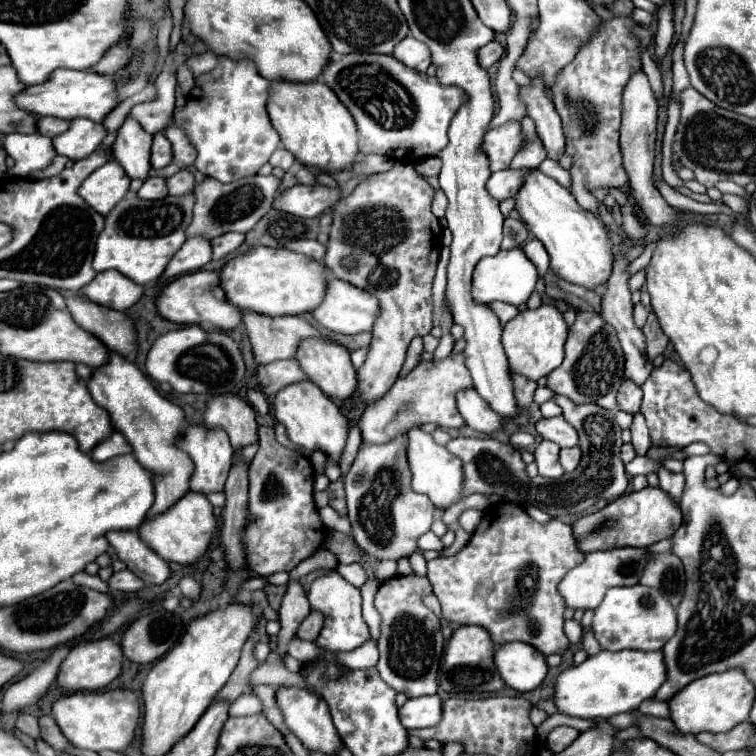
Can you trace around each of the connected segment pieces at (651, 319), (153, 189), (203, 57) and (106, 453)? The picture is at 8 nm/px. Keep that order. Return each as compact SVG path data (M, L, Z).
M654 314L648 316L644 328L642 328L644 336L646 336L646 352L648 352L648 360L654 360L658 354L664 352L664 348L668 346L668 338L666 334L662 332L660 324L658 324L658 318Z
M148 178L136 194L142 200L158 200L158 198L168 194L166 192L166 182L164 182L164 178Z
M208 50L208 52L204 52L204 54L198 54L198 56L192 56L192 58L186 60L186 64L192 68L194 76L212 70L212 68L216 66L216 62L218 62L218 56L216 56L212 50Z
M112 432L112 436L108 440L104 440L100 446L96 446L92 450L92 460L94 462L106 462L114 456L120 456L120 454L130 454L132 448L126 444L124 436L120 432Z

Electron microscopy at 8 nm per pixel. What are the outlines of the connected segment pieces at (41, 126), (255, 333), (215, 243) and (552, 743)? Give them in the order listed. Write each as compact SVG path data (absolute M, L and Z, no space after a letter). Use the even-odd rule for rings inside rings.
M36 116L36 130L44 136L58 136L60 132L64 132L68 128L68 122L66 120L60 120L60 118L44 118L44 116Z
M254 312L244 314L244 324L252 342L254 358L260 366L266 366L276 360L296 358L298 346L302 340L314 336L322 338L310 322L300 316L280 316L268 318Z
M226 232L218 238L212 240L212 252L214 252L214 260L220 260L228 254L232 254L234 250L238 250L244 242L244 234L238 234L238 232Z
M558 726L548 734L548 748L552 752L562 752L566 746L570 746L576 738L578 738L578 730L570 728L570 726Z

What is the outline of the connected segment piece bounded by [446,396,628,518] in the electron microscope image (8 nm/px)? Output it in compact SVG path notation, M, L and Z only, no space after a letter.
M564 396L554 398L562 408L562 416L574 426L578 432L578 446L582 450L582 460L578 468L570 474L564 474L560 480L546 480L542 476L530 478L526 474L526 464L520 458L520 452L510 444L502 444L494 438L454 438L446 444L446 448L464 462L466 474L466 494L486 494L500 496L508 502L528 504L544 510L552 518L562 516L580 516L588 508L592 508L600 498L614 500L624 494L628 486L628 476L624 470L624 462L620 460L622 448L622 428L614 420L614 412L606 412L596 404L574 404Z

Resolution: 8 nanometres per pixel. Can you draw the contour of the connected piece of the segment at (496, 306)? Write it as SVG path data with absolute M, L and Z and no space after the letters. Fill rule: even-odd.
M494 302L494 304L490 304L490 310L498 316L502 326L518 314L518 306L512 306L512 304L506 304L506 302Z

